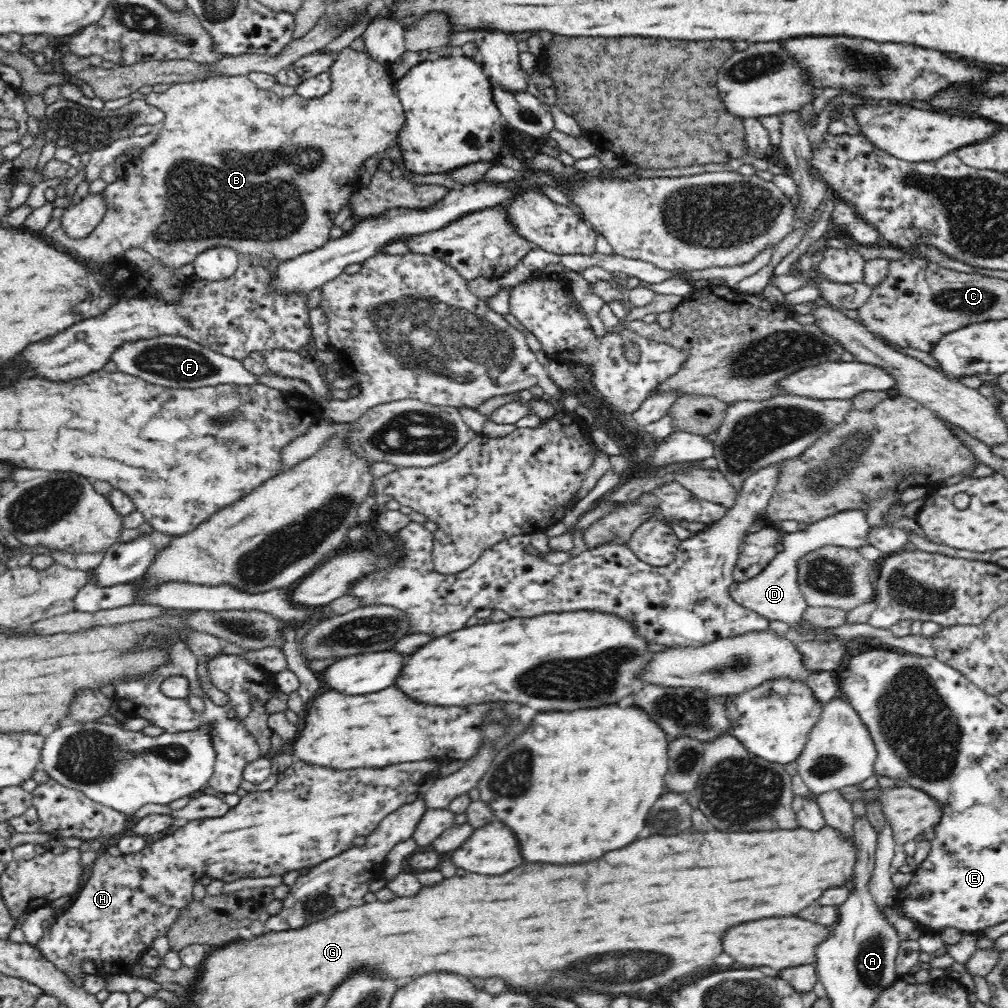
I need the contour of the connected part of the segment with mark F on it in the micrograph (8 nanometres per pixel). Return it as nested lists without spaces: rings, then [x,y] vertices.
[[[164,334],[124,343],[113,352],[111,361],[120,372],[126,372],[126,374],[144,378],[146,382],[173,389],[256,383],[256,378],[244,368],[241,360],[214,352],[193,340],[174,334]]]

